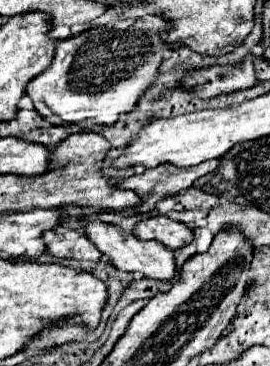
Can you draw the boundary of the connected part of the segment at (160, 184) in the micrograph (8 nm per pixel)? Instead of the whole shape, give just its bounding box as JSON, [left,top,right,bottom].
[117,158,219,214]

